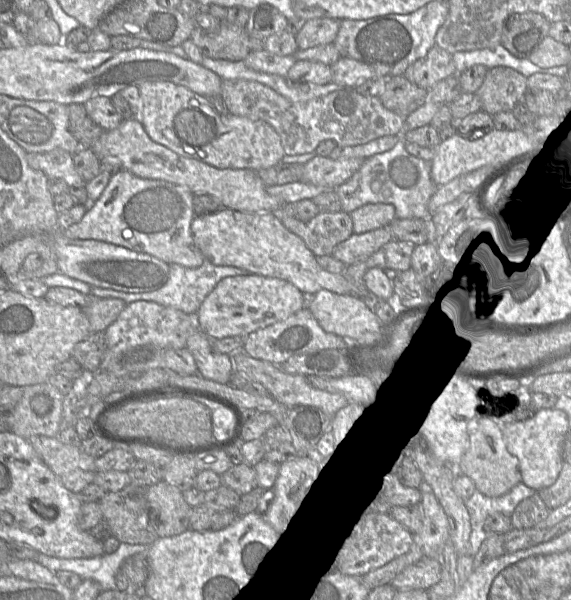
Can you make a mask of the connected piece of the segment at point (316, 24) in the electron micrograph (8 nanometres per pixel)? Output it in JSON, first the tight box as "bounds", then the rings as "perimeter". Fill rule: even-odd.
{"bounds":[296,17,341,49],"perimeter":[[[319,17],[308,19],[296,35],[298,49],[325,45],[334,42],[341,20],[330,17]]]}

